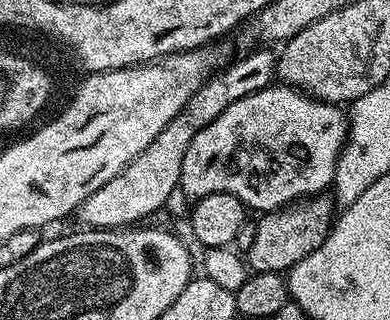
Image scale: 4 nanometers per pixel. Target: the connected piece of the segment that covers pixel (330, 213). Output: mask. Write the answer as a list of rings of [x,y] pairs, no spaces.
[[[319,194],[303,198],[273,212],[264,212],[256,220],[256,238],[244,254],[244,263],[251,273],[289,273],[300,258],[308,258],[324,242],[336,219],[336,205],[329,195]]]

